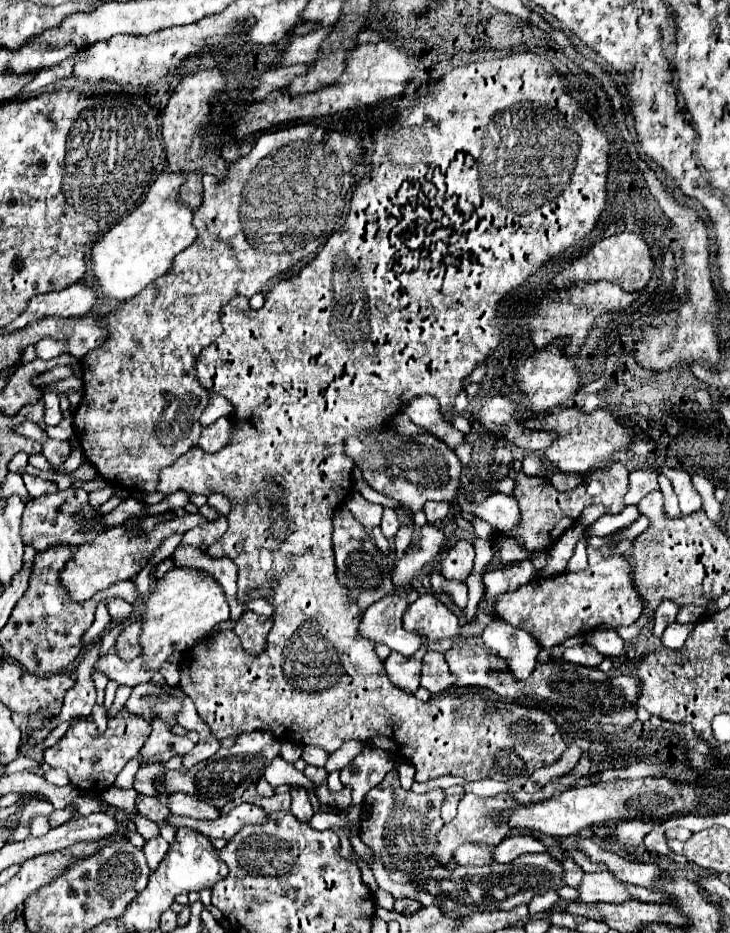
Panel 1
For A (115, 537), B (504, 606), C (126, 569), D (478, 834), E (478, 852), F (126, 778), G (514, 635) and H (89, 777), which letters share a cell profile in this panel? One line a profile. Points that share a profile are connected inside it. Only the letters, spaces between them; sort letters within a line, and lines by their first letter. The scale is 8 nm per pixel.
A C
B
D
E
F
G
H

